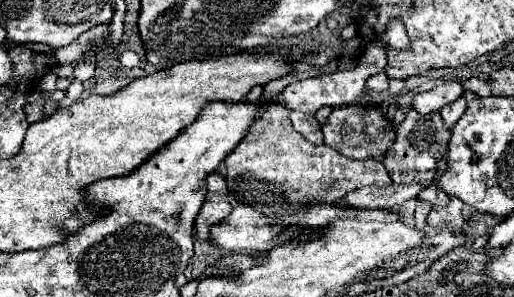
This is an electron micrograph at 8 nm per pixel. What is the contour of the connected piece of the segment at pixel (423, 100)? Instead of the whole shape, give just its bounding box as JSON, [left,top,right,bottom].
[412,80,464,114]

